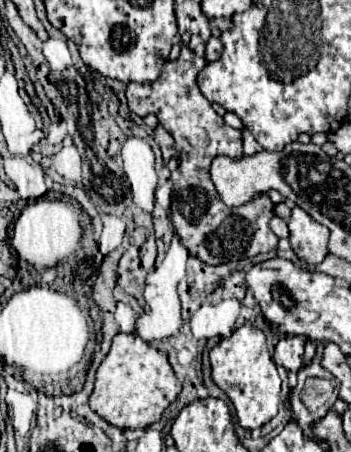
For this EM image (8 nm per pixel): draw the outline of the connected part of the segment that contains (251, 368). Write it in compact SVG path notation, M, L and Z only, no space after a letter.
M240 327L210 351L212 379L230 397L240 427L252 431L268 423L278 413L280 375L266 345L266 335L254 327Z

